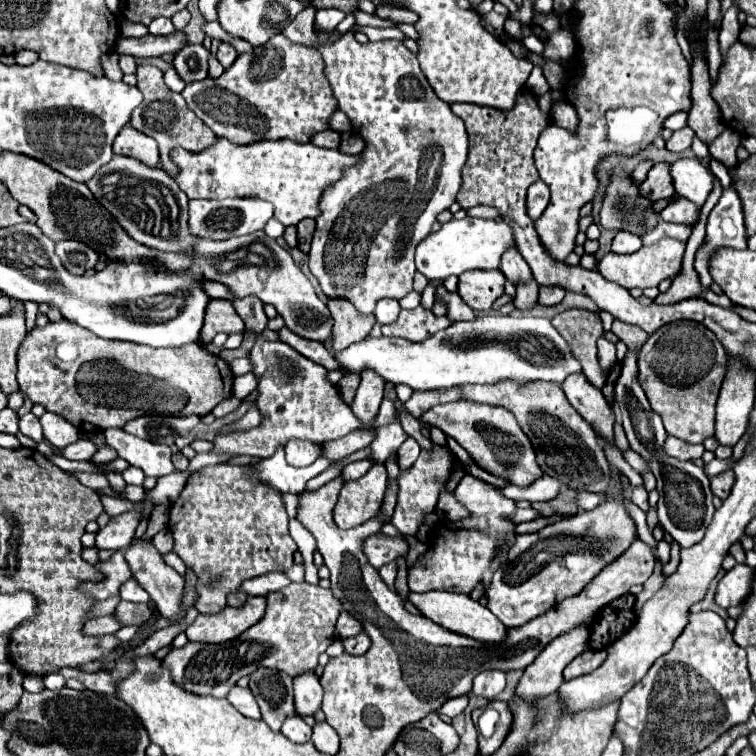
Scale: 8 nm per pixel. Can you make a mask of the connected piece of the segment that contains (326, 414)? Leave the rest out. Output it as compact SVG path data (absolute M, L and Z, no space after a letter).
M257 296L237 298L233 302L237 314L243 318L247 330L257 332L257 340L253 350L249 352L249 360L253 364L253 374L257 376L257 408L261 412L261 424L251 430L225 432L215 436L213 454L235 456L251 456L251 458L271 458L277 448L285 448L291 438L301 438L309 442L327 442L343 438L345 434L359 428L359 420L353 416L351 408L343 402L337 386L327 380L327 370L305 358L299 352L291 352L291 358L281 358L275 354L283 354L283 350L293 350L283 342L265 342L261 338L263 328L267 326L268 317L263 312L263 302Z

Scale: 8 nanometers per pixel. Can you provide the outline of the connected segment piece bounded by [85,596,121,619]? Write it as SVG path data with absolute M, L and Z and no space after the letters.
M115 596L105 601L98 602L93 606L93 608L89 611L88 615L85 616L85 618L94 619L106 615L111 615L115 611L120 601L120 596Z

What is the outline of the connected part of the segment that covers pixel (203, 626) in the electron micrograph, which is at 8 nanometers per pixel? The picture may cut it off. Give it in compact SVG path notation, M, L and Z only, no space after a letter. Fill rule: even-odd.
M249 596L241 608L225 606L215 614L199 614L195 622L185 630L191 642L221 644L237 638L241 632L257 624L265 614L265 598Z

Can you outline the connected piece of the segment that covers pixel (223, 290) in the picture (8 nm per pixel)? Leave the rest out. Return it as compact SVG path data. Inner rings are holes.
M207 281L203 285L206 294L211 298L229 299L231 292L220 282Z

